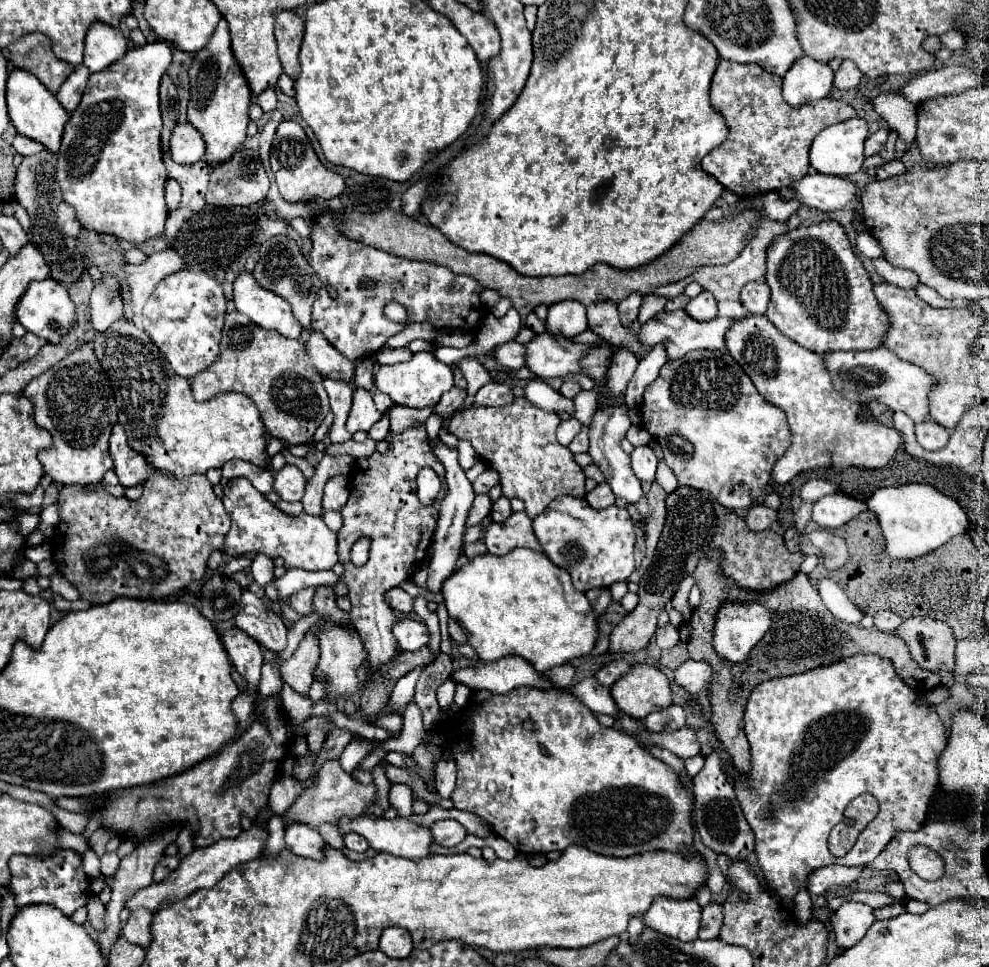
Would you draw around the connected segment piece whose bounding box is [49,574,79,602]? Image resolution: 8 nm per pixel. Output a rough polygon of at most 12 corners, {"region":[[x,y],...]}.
{"region":[[51,574],[49,590],[65,600],[77,600],[77,590],[61,576]]}

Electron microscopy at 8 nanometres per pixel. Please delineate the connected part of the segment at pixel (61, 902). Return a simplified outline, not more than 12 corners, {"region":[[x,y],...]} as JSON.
{"region":[[81,854],[9,860],[17,906],[51,904],[65,916],[91,896]]}

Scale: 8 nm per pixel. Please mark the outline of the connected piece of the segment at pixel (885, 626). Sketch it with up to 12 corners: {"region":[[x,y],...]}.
{"region":[[881,610],[875,616],[875,628],[893,632],[903,620],[891,612]]}

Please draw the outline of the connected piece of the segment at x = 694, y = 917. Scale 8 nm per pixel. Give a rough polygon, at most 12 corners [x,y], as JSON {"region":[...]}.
{"region":[[655,898],[643,922],[689,942],[701,928],[695,898]]}

